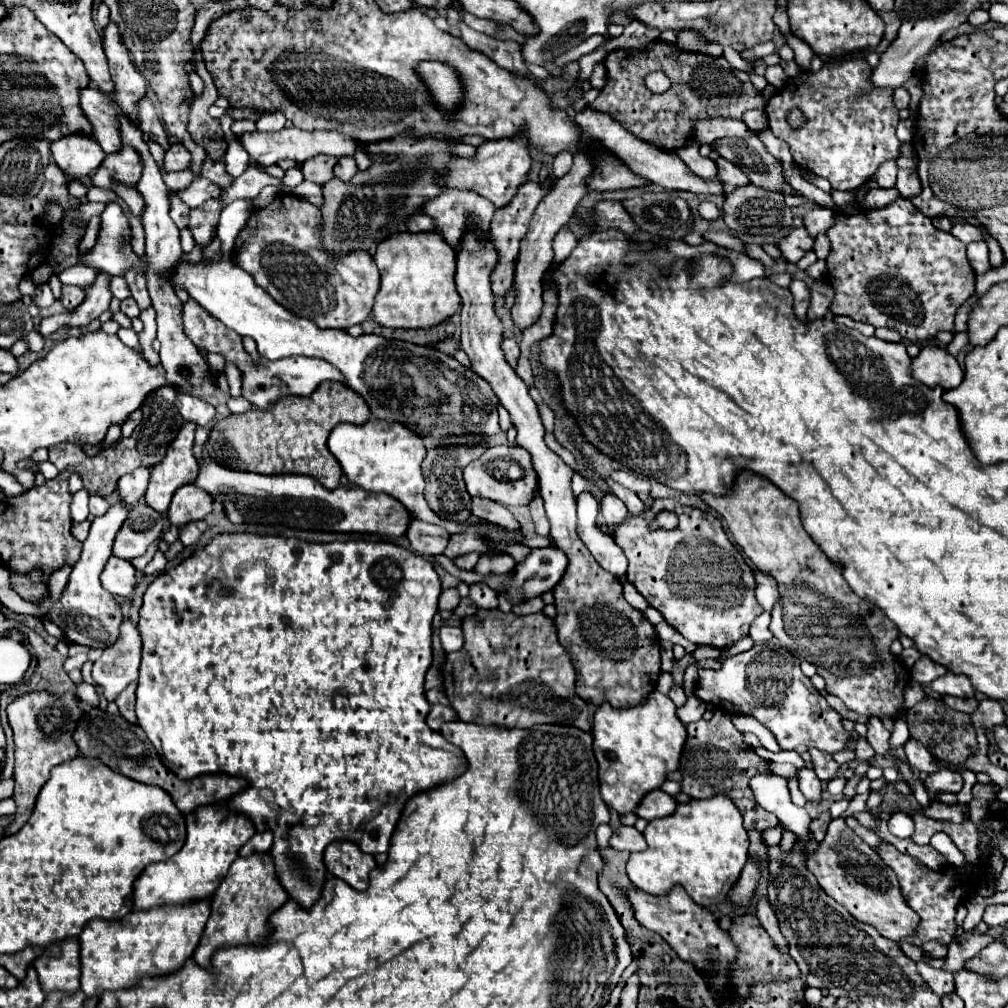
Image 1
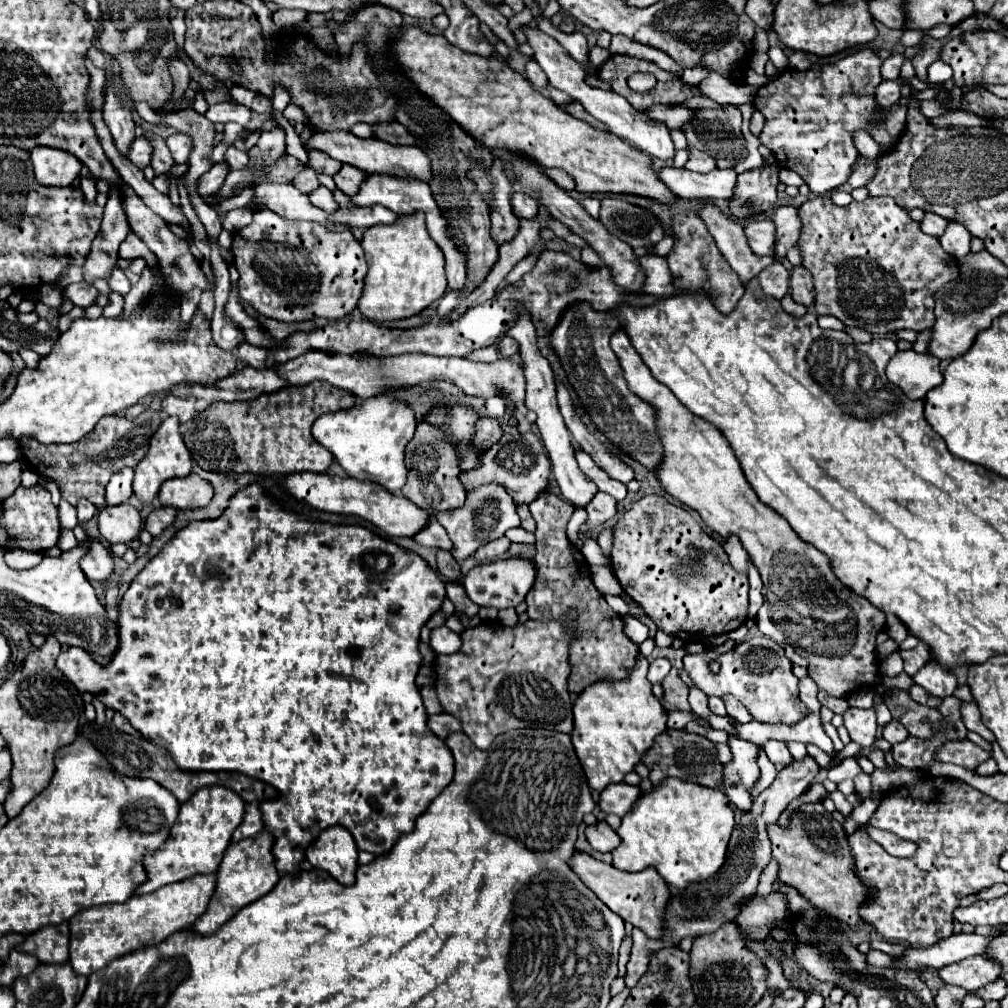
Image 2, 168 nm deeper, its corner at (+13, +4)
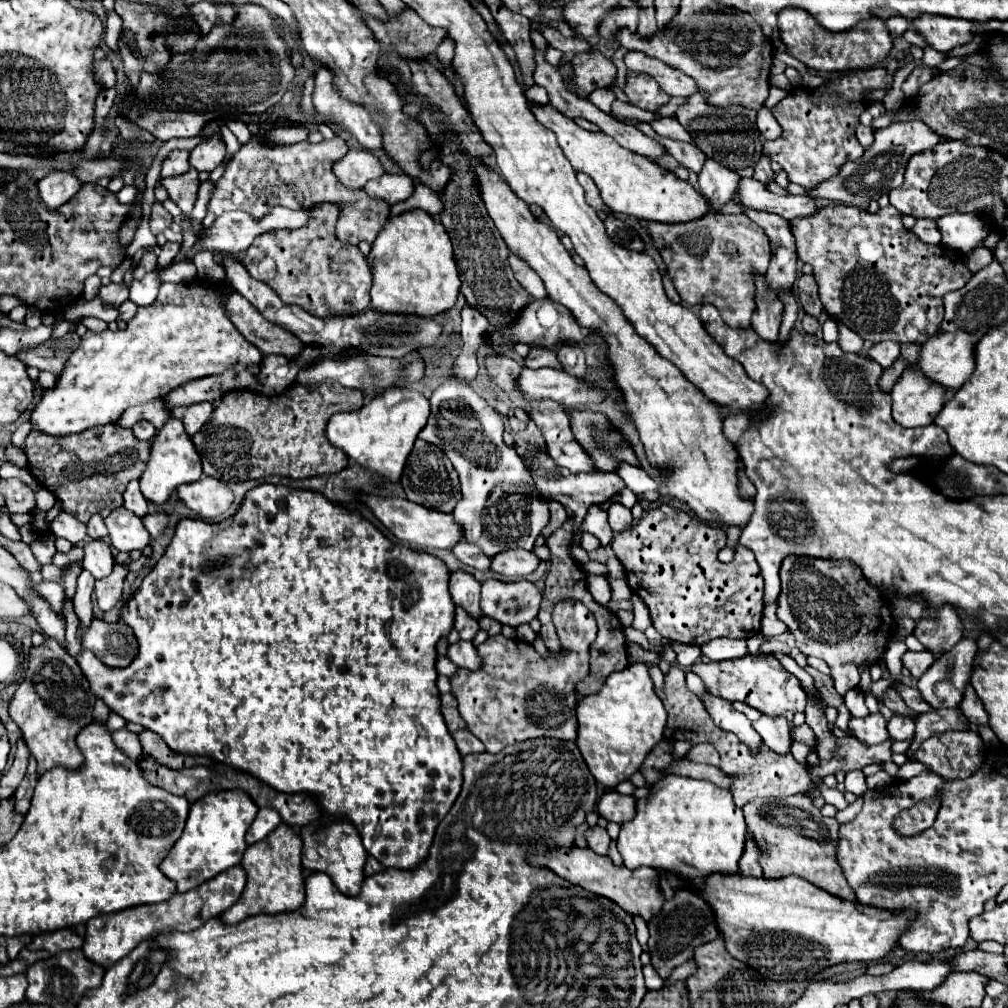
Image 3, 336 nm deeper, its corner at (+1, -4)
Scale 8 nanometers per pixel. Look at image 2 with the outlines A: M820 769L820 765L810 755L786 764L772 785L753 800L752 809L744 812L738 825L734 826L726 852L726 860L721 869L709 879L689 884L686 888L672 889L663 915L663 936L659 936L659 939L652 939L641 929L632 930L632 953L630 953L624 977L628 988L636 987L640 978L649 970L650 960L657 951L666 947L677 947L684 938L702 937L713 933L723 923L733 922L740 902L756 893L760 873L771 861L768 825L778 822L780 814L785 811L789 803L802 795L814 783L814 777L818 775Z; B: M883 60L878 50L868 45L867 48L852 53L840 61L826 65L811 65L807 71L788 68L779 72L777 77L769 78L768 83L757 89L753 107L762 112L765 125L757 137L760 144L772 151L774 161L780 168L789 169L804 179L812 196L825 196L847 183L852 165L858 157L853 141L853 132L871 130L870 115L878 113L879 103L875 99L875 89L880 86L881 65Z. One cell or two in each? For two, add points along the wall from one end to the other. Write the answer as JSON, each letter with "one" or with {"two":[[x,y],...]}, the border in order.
{"A":"one","B":"one"}

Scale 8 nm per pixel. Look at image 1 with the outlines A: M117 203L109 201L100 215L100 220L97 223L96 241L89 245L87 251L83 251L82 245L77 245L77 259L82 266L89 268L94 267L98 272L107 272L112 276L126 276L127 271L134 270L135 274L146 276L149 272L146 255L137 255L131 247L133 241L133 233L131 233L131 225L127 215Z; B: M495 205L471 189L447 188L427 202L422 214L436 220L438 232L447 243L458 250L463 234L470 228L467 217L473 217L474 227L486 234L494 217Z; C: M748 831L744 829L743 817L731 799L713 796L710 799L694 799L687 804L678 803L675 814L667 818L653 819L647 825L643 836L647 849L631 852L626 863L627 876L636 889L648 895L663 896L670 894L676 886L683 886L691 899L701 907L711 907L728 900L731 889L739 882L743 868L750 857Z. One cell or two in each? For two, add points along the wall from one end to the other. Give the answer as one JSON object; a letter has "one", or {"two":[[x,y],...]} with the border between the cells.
{"A":"one","B":"one","C":"one"}

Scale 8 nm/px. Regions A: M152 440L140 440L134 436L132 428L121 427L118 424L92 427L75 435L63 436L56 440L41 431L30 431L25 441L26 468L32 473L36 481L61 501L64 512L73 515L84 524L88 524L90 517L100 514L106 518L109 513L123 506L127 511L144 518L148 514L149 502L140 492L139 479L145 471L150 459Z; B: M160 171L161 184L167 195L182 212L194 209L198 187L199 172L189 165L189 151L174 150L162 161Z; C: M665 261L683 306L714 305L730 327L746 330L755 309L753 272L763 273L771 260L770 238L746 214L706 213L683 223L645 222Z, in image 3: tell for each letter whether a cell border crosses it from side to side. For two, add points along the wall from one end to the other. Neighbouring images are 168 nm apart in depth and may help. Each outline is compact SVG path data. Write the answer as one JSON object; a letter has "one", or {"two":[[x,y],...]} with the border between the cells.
{"A":{"two":[[138,480],[133,479],[122,491],[123,505]]},"B":{"two":[[190,166],[183,173],[161,179]]},"C":"one"}

